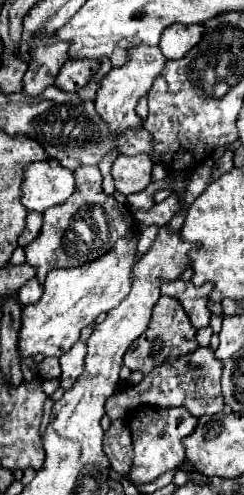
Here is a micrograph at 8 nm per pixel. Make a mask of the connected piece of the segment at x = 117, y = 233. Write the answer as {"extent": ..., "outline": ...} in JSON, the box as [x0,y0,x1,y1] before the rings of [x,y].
{"extent":[24,167,136,283],"outline":[[[80,167],[74,171],[76,187],[66,203],[44,211],[44,225],[40,235],[24,247],[26,263],[38,267],[36,279],[44,283],[52,269],[60,267],[80,267],[88,261],[98,259],[102,253],[110,251],[114,243],[126,233],[134,233],[136,225],[132,213],[126,205],[118,203],[112,195],[102,191],[102,175],[98,167]]]}

